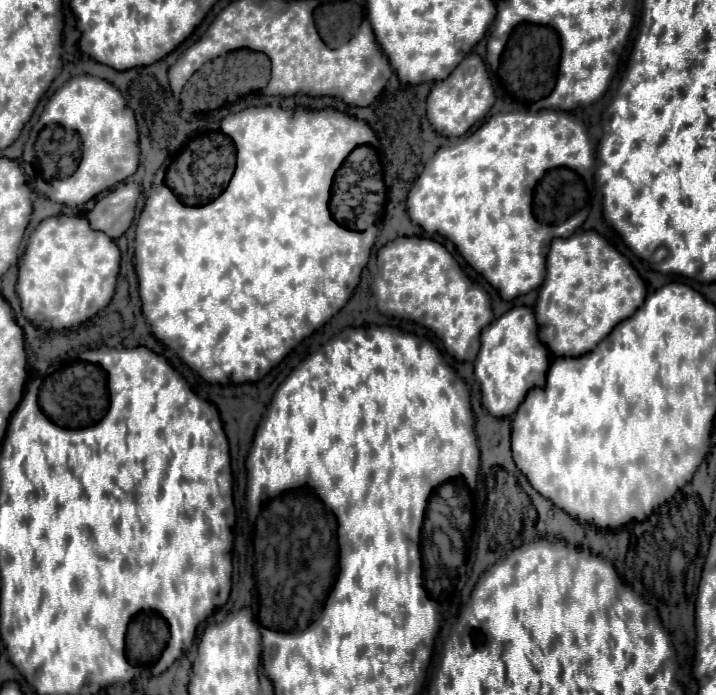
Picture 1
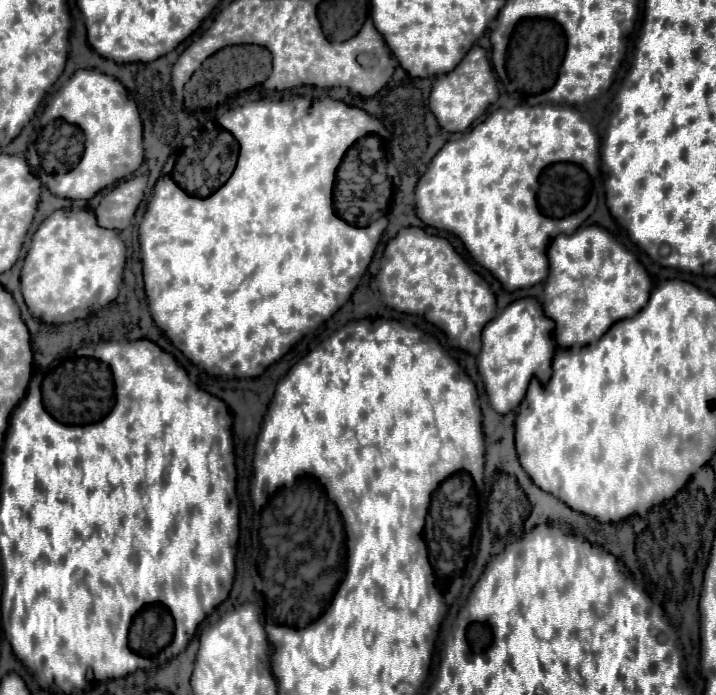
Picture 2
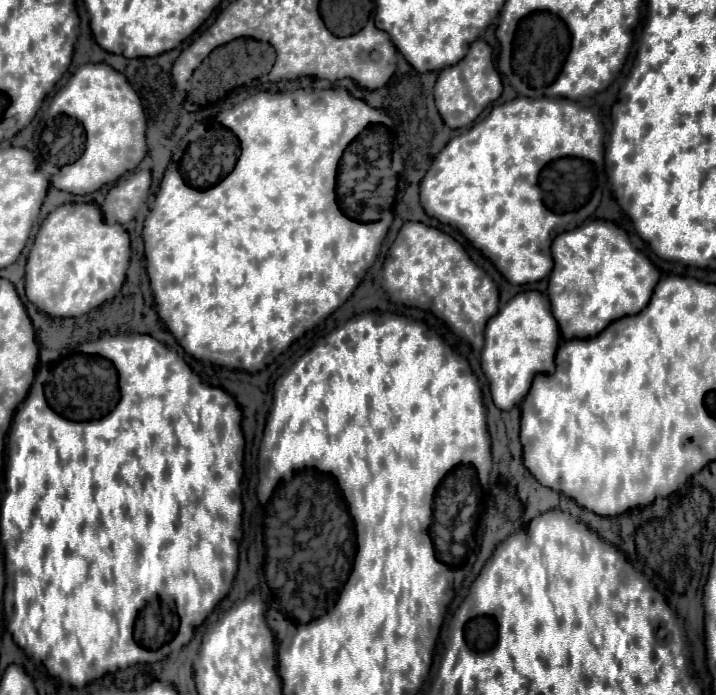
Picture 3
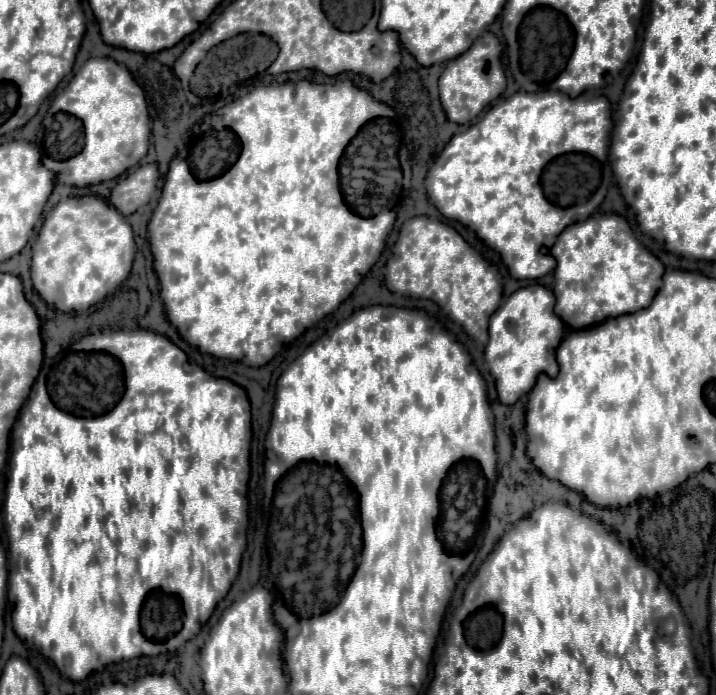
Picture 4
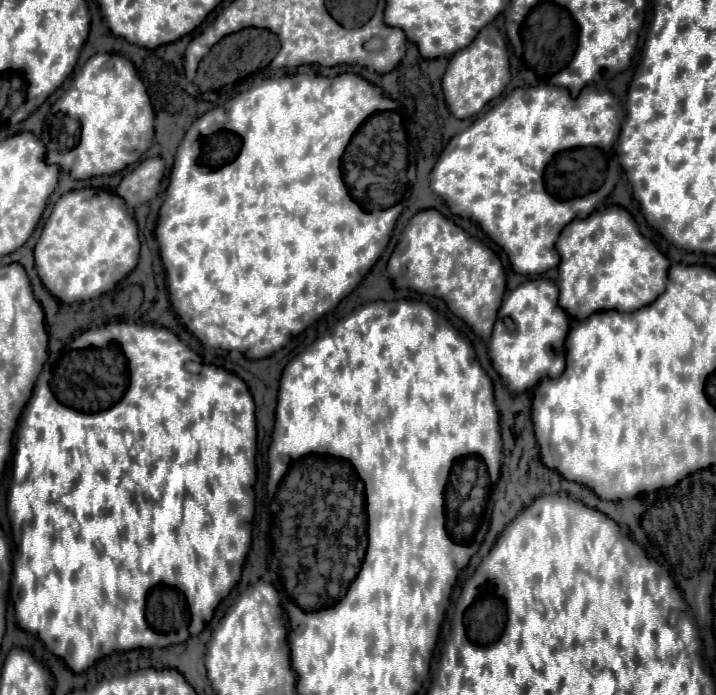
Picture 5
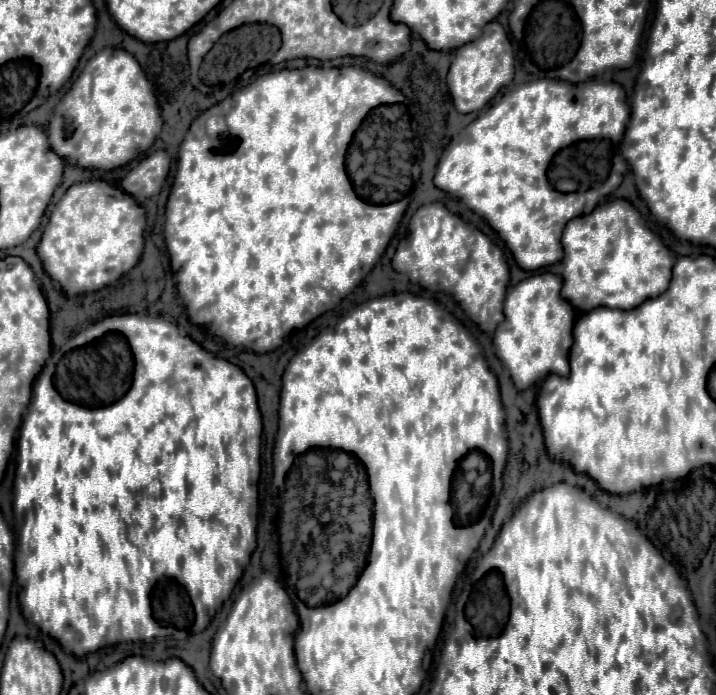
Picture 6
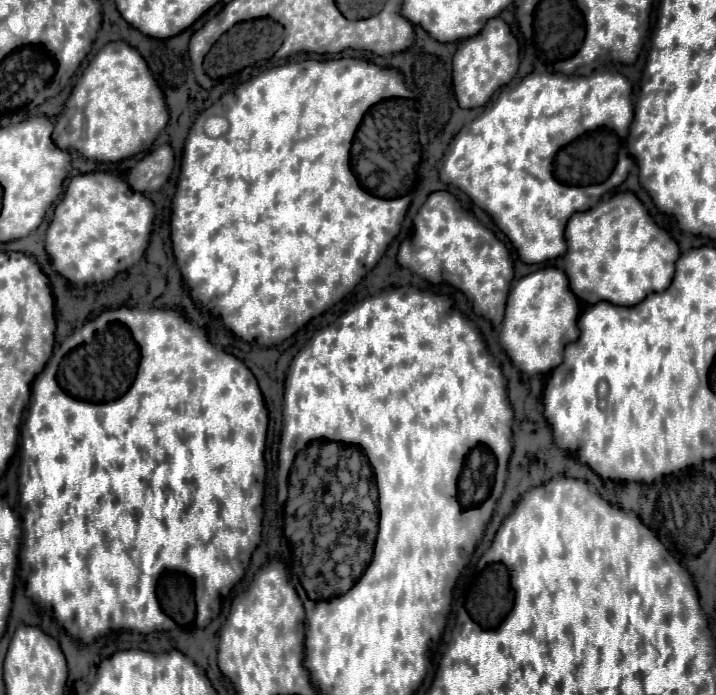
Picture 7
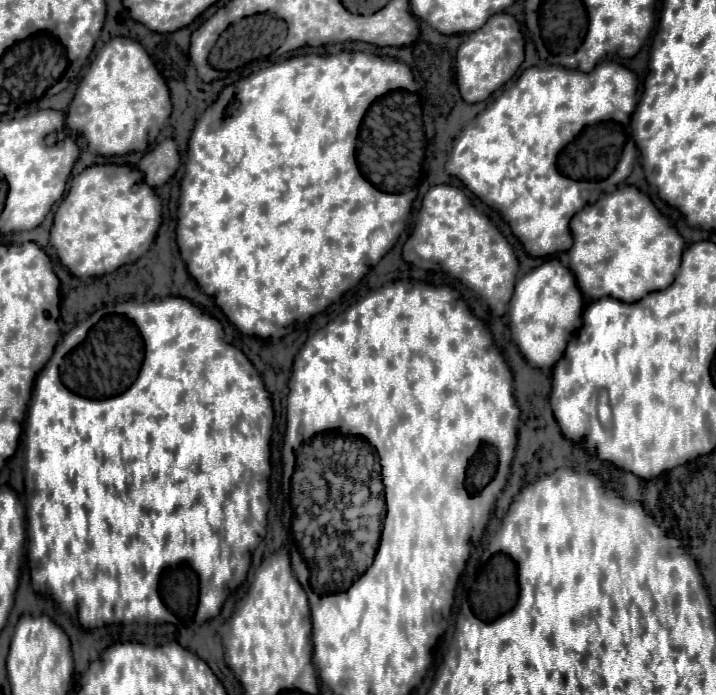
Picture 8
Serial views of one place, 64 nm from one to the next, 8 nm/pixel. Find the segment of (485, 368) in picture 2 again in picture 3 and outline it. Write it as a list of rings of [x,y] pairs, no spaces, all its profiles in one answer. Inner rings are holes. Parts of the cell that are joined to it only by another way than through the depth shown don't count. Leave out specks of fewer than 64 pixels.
[[[528,290],[516,294],[486,326],[486,344],[482,350],[482,370],[490,380],[492,400],[500,410],[510,410],[528,394],[536,374],[554,372],[554,354],[560,344],[560,328],[550,310],[550,300]]]

